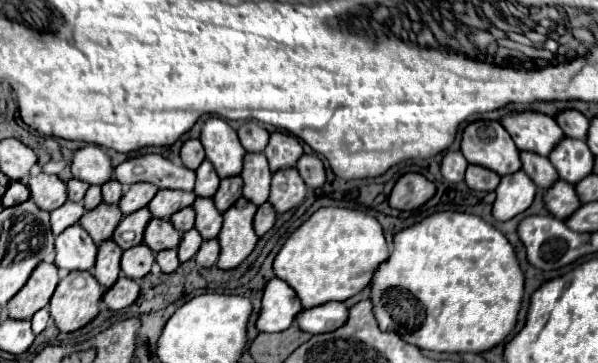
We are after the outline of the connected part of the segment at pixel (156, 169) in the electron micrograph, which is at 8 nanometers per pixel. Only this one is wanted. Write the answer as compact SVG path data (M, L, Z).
M146 153L138 157L130 157L116 167L114 175L124 187L130 187L138 181L150 181L160 189L182 189L194 191L196 173L184 165L172 163L168 157Z

